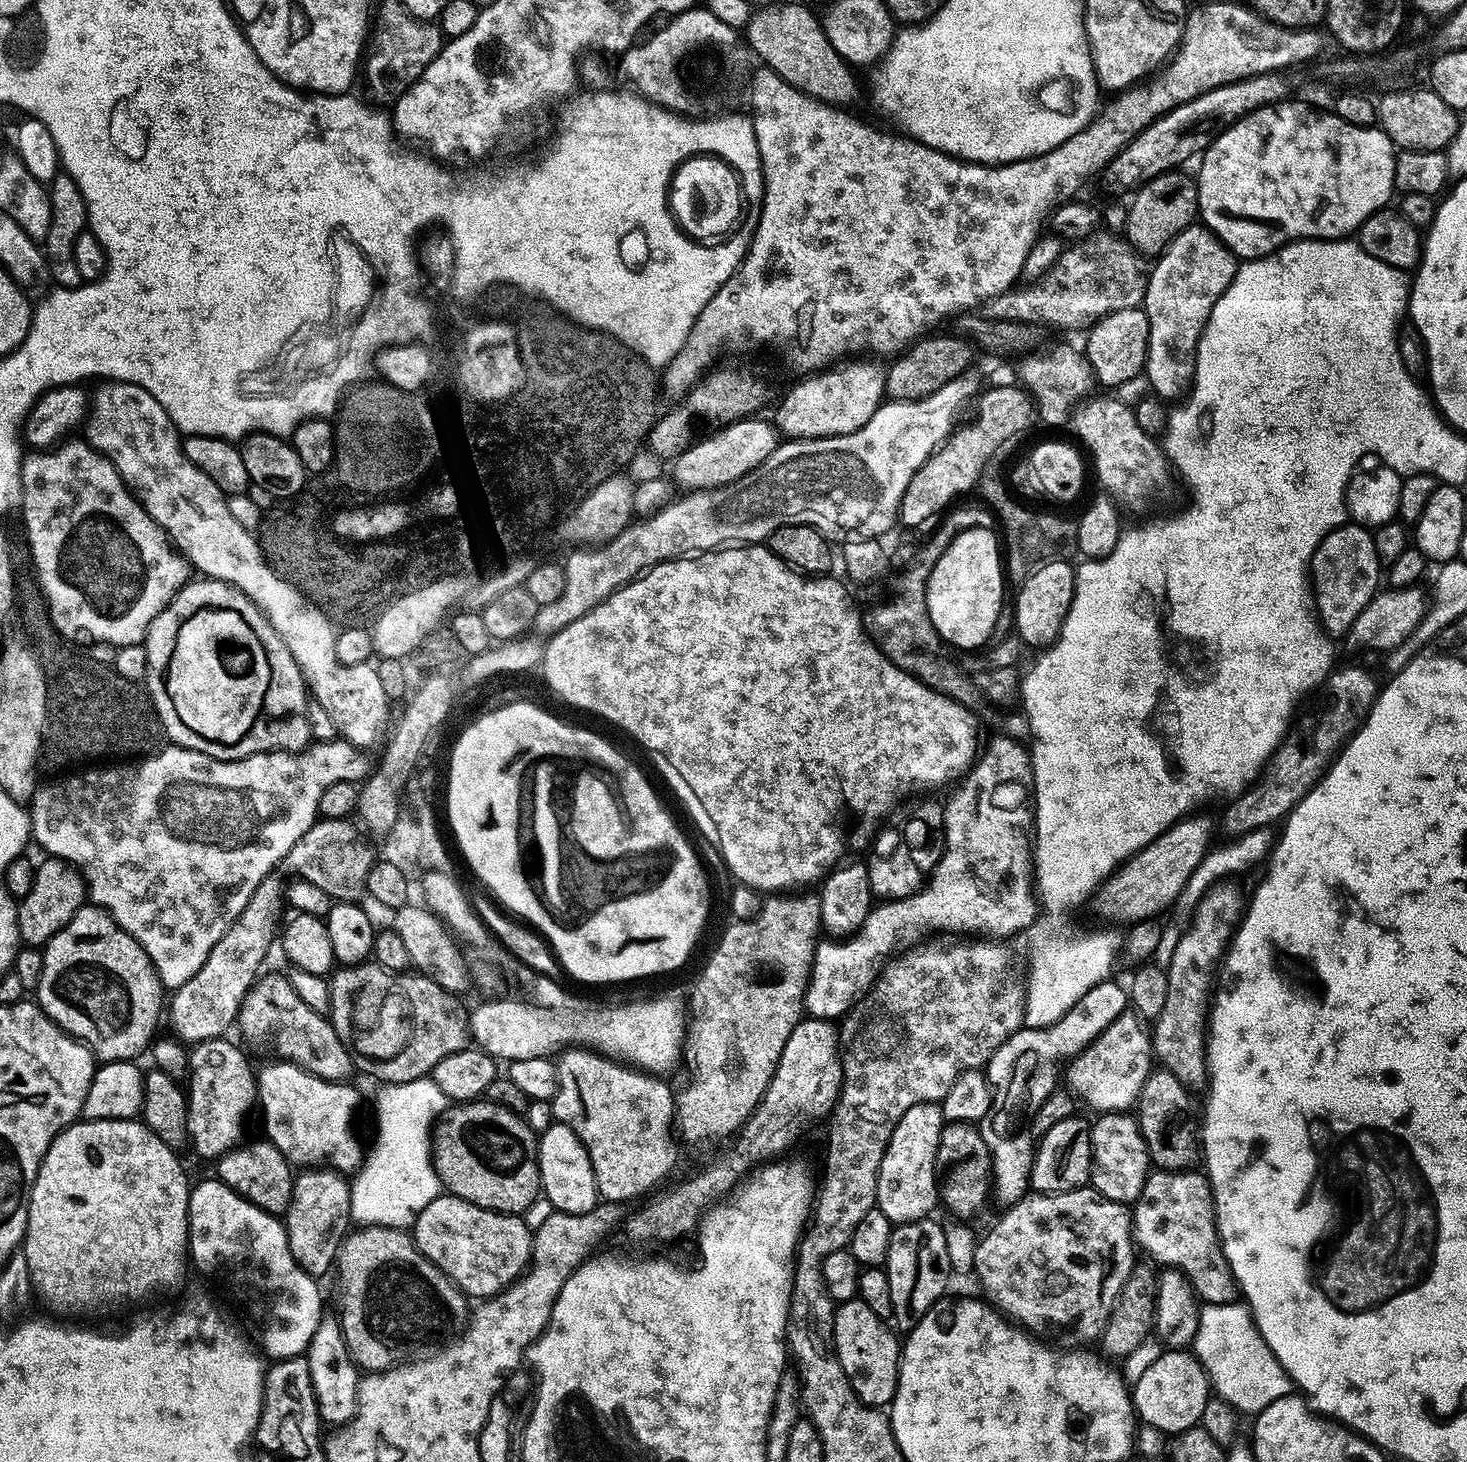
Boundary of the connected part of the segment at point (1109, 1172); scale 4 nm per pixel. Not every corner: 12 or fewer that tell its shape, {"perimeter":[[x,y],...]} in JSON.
{"perimeter":[[1135,1115],[1095,1117],[1091,1187],[1131,1205],[1150,1159]]}

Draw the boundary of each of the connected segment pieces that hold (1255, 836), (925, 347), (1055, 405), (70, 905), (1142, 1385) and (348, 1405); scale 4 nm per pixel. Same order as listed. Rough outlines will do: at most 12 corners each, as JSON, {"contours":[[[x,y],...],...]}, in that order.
{"contours":[[[1259,828],[1211,849],[1167,913],[1152,958],[1167,967],[1198,901],[1213,884],[1264,861],[1275,847]],[[932,334],[884,373],[889,401],[924,400],[963,375],[961,337]],[[1079,347],[1019,361],[1048,424],[1069,423],[1094,377]],[[36,864],[19,901],[21,941],[43,946],[86,903],[78,868]],[[1164,1350],[1131,1385],[1141,1425],[1197,1427],[1208,1375],[1188,1350]],[[321,1315],[306,1359],[321,1421],[347,1424],[361,1373],[340,1321]]]}

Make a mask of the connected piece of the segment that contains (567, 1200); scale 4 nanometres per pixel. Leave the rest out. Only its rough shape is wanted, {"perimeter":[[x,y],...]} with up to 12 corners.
{"perimeter":[[559,1122],[537,1143],[541,1191],[555,1211],[600,1200],[589,1152]]}

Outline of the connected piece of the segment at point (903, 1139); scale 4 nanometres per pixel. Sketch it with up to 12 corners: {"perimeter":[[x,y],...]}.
{"perimeter":[[939,1103],[910,1106],[878,1170],[893,1225],[933,1215]]}

